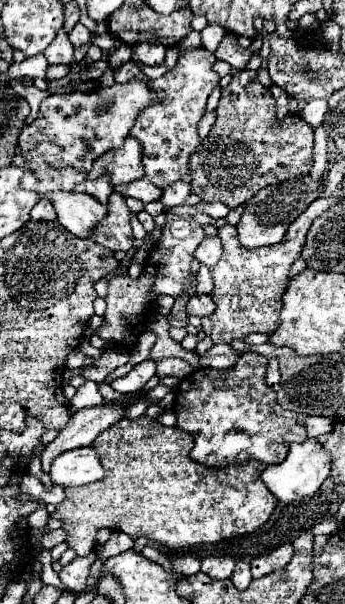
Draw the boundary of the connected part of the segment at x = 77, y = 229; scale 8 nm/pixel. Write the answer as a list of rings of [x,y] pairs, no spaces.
[[[50,192],[42,196],[56,206],[58,222],[72,234],[88,238],[90,230],[106,216],[108,208],[96,198],[80,192]]]

